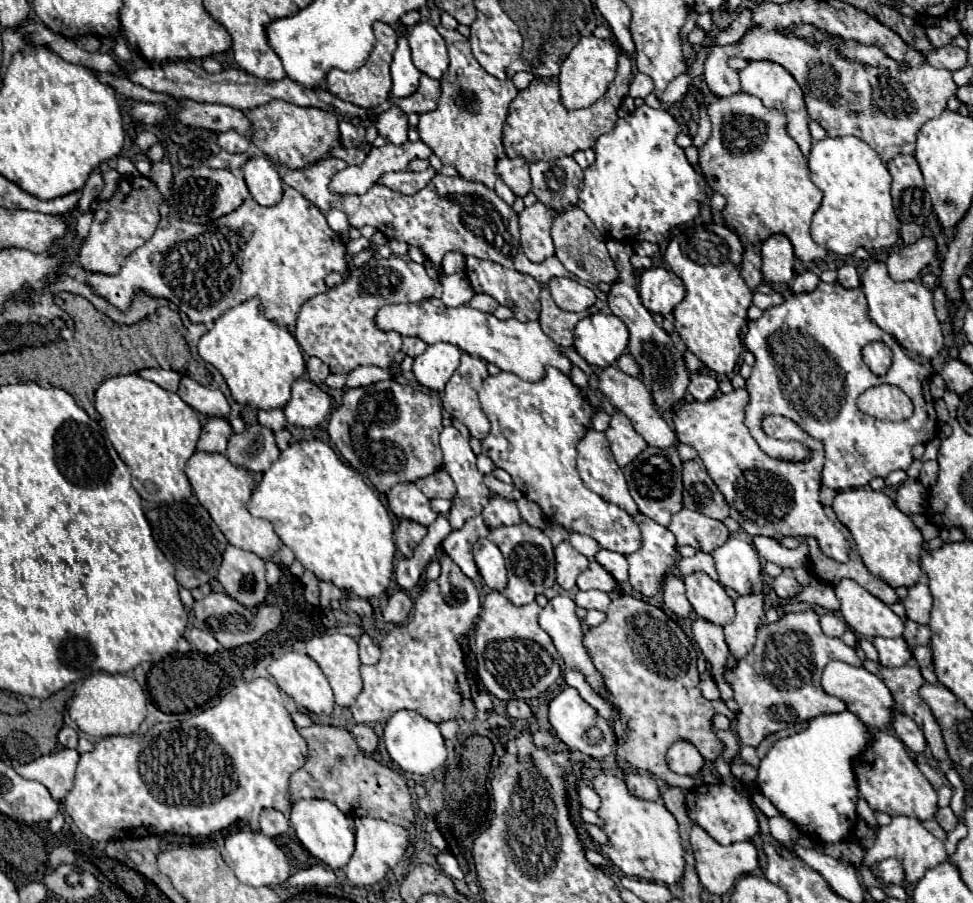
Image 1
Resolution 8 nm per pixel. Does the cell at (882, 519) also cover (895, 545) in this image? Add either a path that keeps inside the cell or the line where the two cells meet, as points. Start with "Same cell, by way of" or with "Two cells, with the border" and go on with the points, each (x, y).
Same cell, by way of (898, 545)

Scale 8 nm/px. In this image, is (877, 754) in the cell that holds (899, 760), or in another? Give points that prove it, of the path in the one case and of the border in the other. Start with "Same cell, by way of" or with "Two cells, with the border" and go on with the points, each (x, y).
Same cell, by way of (888, 755)

